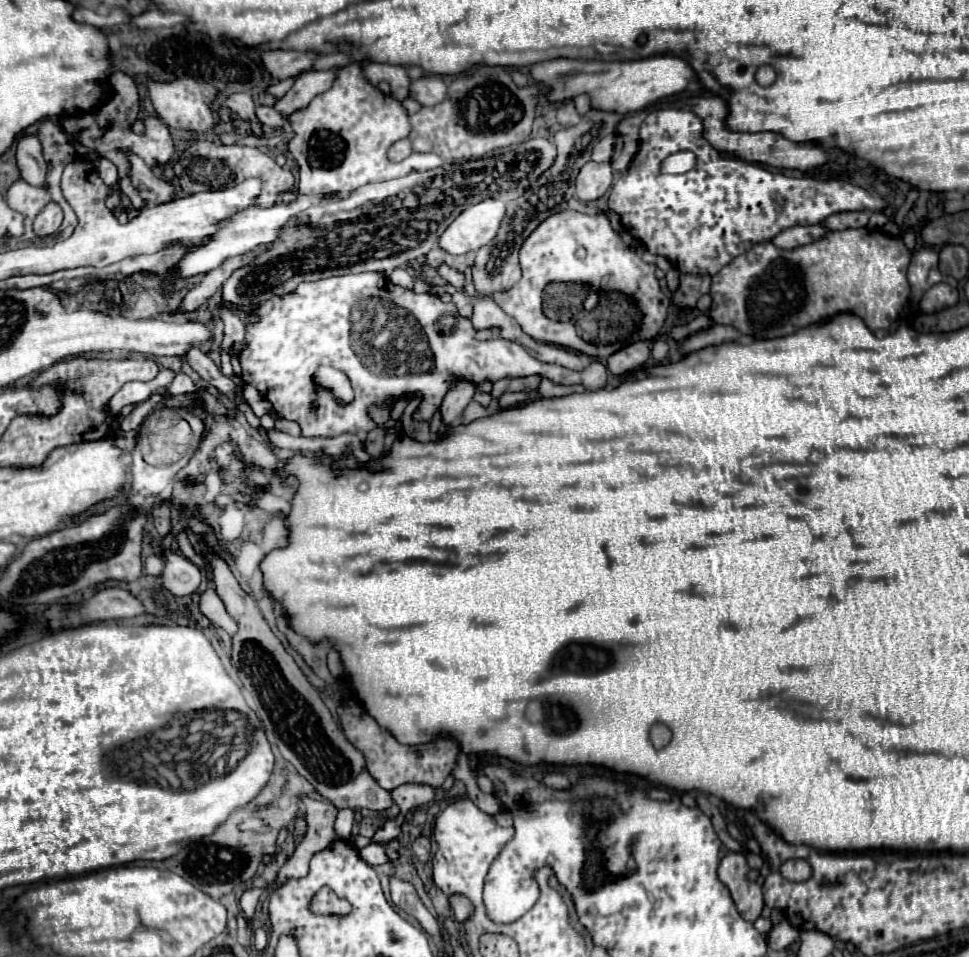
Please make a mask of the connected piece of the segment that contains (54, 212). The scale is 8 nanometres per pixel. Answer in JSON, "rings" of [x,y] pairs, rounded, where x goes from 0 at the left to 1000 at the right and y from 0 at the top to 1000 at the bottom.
{"rings":[[[51,211],[34,230],[34,242],[40,247],[40,249],[46,249],[51,245],[57,245],[61,242],[63,238],[63,232],[65,232],[65,219],[59,211]]]}

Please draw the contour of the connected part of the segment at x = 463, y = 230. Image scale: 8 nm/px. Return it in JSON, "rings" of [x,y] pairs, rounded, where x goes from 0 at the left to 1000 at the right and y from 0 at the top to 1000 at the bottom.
{"rings":[[[503,207],[478,219],[453,249],[453,259],[463,265],[482,265],[505,255],[521,228],[521,213]]]}

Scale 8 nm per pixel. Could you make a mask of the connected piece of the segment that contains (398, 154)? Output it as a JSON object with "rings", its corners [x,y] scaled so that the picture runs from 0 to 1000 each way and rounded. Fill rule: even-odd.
{"rings":[[[418,144],[418,146],[406,150],[406,157],[401,157],[401,165],[406,165],[406,169],[410,169],[410,167],[420,165],[424,159],[426,159],[424,157],[424,148]]]}

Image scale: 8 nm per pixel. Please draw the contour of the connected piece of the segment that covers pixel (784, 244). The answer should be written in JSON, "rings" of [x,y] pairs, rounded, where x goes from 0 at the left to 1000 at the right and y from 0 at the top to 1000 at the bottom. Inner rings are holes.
{"rings":[[[818,236],[808,240],[806,245],[802,245],[802,249],[798,249],[800,257],[806,257],[810,261],[818,261],[822,257],[831,257],[839,251],[845,251],[851,247],[851,238],[849,236]]]}

